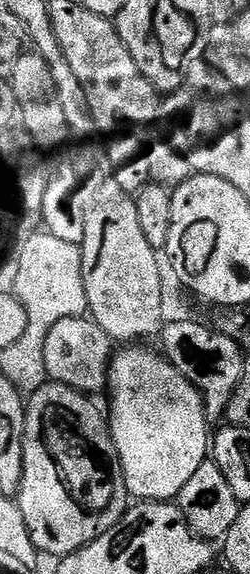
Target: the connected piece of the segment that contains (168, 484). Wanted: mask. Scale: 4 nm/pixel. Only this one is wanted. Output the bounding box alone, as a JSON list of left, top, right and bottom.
[107,348,211,502]

